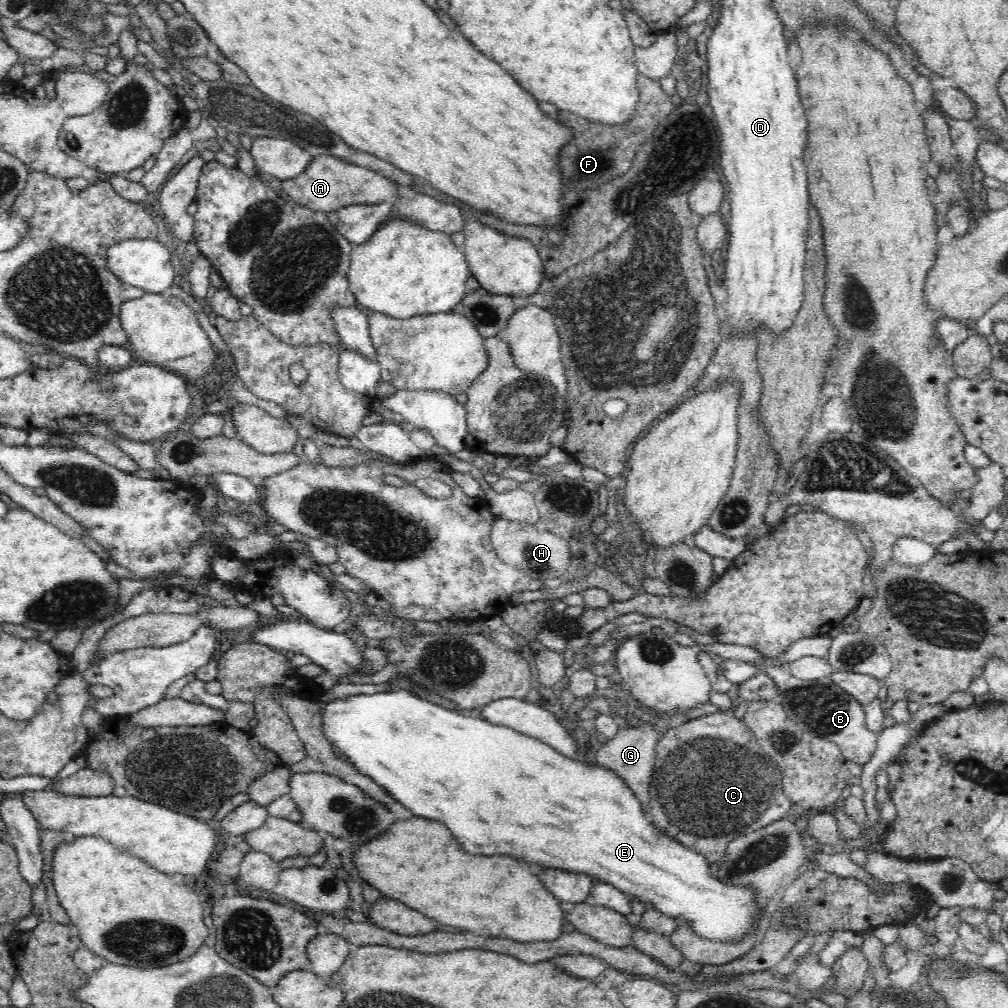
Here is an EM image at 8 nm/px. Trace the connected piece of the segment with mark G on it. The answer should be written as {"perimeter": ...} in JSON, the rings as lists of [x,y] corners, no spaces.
{"perimeter":[[[643,722],[640,725],[620,729],[618,734],[605,742],[598,750],[598,756],[592,756],[593,763],[606,770],[611,770],[625,784],[640,802],[642,811],[650,810],[649,793],[652,776],[654,774],[654,764],[656,759],[656,746],[663,737],[663,733],[656,730],[654,722]]]}

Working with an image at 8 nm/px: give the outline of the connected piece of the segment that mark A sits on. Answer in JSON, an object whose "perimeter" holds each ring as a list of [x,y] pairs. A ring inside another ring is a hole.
{"perimeter":[[[321,154],[314,157],[306,172],[283,181],[280,187],[282,192],[288,192],[288,198],[296,204],[308,207],[314,212],[332,212],[347,206],[360,204],[379,204],[382,202],[394,203],[398,200],[398,184],[370,168],[354,166],[344,159],[330,154]],[[328,166],[328,168],[326,168]]]}

